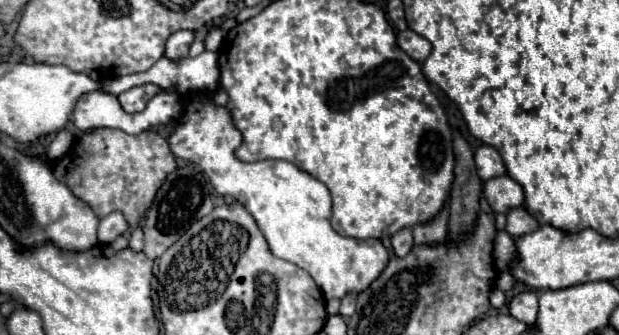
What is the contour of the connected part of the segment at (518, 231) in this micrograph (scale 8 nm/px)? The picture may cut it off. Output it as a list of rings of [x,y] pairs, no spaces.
[[[513,208],[509,214],[507,214],[507,232],[513,236],[513,238],[519,238],[527,232],[533,232],[537,230],[539,222],[525,210],[525,208]]]

